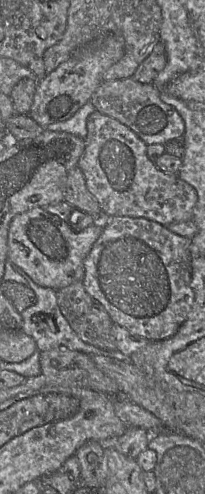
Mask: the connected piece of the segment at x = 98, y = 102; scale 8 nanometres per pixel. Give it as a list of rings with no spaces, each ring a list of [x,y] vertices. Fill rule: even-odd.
[[[133,78],[109,80],[101,83],[90,102],[97,111],[110,116],[132,130],[145,144],[166,144],[183,138],[185,124],[180,114],[169,104],[164,103],[157,89]]]

